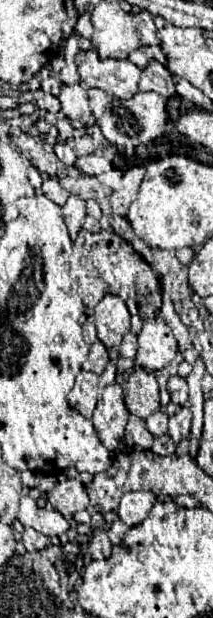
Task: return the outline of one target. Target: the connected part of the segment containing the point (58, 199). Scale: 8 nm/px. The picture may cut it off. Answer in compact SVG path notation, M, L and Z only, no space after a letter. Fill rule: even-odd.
M49 177L49 179L43 179L43 185L41 185L41 191L43 191L43 195L47 197L47 199L51 199L55 205L65 205L65 201L67 201L67 197L69 197L69 191L65 191L61 185L59 185L59 181L57 181L57 177Z

